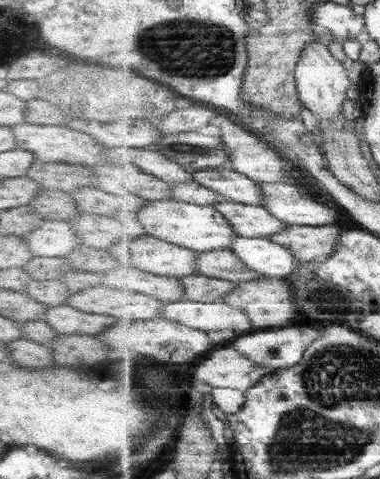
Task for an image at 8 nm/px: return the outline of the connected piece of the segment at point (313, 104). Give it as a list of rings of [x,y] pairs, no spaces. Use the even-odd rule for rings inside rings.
[[[315,41],[303,51],[301,61],[295,71],[297,90],[304,108],[312,112],[319,122],[334,120],[344,111],[344,101],[348,99],[348,89],[360,86],[349,76],[345,65],[332,55],[328,45]]]

